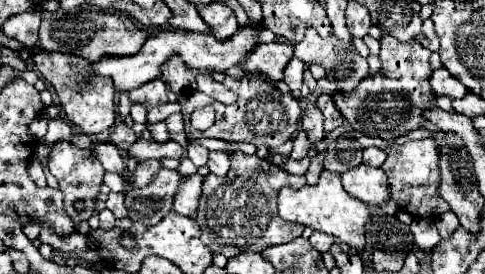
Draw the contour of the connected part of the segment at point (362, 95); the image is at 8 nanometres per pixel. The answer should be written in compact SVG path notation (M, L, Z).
M383 36L379 42L381 70L365 78L351 94L333 94L333 102L349 120L353 130L373 138L395 140L399 136L409 134L415 128L425 128L429 120L423 112L435 108L437 96L431 92L429 86L429 78L433 74L429 64L431 50L427 50L419 42L401 44L391 36Z

